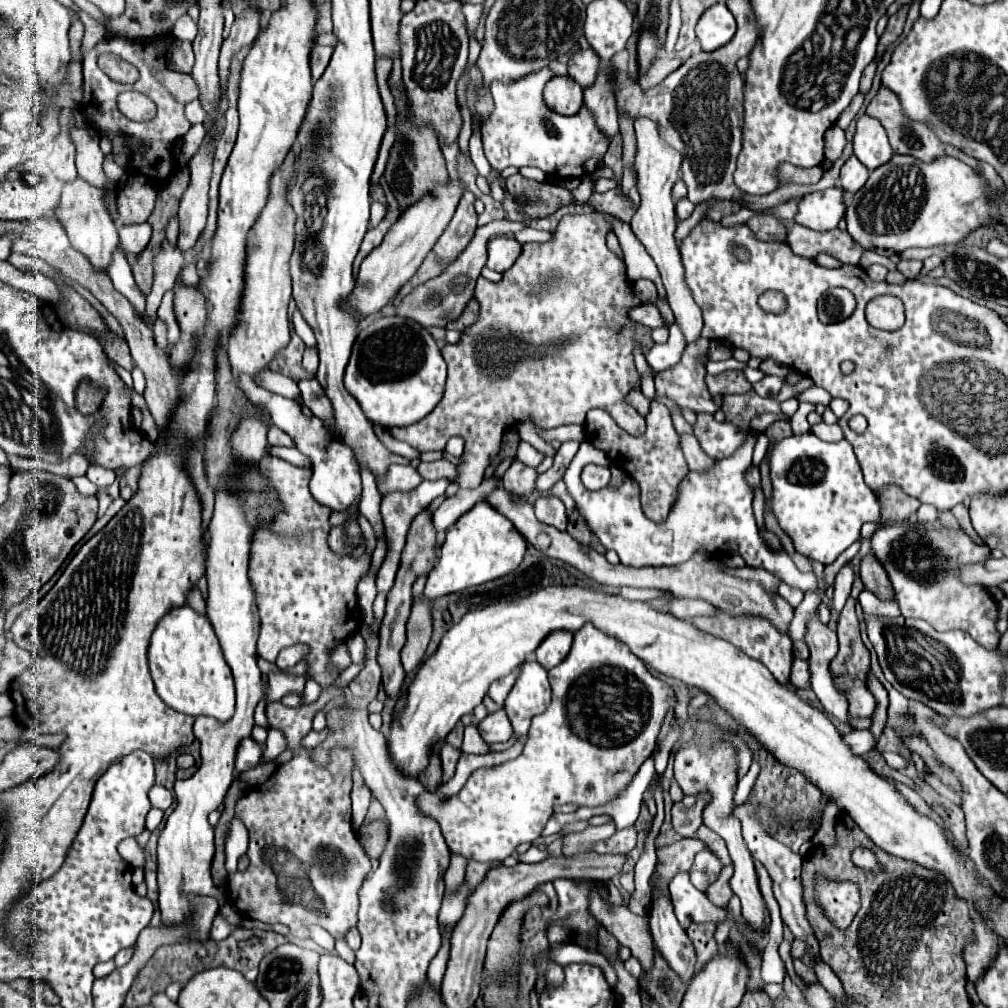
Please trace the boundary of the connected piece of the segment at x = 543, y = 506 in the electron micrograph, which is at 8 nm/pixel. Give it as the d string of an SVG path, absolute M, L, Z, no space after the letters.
M556 496L538 498L536 504L534 504L534 510L536 510L536 518L540 522L550 524L550 526L554 526L558 530L566 530L568 518L566 518L566 508L564 508L560 498L556 498Z

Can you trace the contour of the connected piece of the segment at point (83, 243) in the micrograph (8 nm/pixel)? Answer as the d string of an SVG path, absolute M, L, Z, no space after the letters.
M76 178L74 182L68 182L62 190L62 202L60 202L60 208L56 210L56 216L64 224L64 228L68 232L68 238L70 238L70 244L78 252L82 252L92 262L92 266L96 270L106 272L108 266L112 264L114 252L118 248L118 230L116 230L116 224L112 222L110 214L104 208L102 190L90 186L82 178Z

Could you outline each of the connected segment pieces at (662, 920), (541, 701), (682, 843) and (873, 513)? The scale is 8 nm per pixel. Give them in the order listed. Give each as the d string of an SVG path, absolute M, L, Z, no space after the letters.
M658 892L648 918L652 928L652 938L660 956L680 976L680 980L688 984L696 972L696 952L686 930L678 924L674 916L670 898Z
M536 660L524 662L520 678L504 702L504 710L518 736L526 734L530 720L550 706L550 696L548 672Z
M683 838L670 844L670 846L658 848L656 850L658 864L656 864L654 876L650 878L650 884L654 884L662 892L669 894L670 881L678 872L690 870L694 856L700 850L704 850L704 844L700 840L692 838Z
M812 432L790 436L780 440L770 452L770 478L772 478L772 510L780 522L780 528L794 540L794 548L812 560L832 564L850 544L860 538L860 528L864 522L878 522L880 520L880 504L874 492L866 486L862 478L860 464L850 442L840 440L836 444L822 442Z

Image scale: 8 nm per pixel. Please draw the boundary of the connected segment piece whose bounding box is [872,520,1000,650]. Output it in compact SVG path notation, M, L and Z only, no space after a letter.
M910 520L910 524L914 526L904 522L882 526L872 536L872 552L886 568L898 604L922 604L922 620L934 630L966 630L980 646L994 650L1000 642L996 630L996 602L984 592L984 586L964 586L956 578L958 566L984 562L990 558L990 550L972 542L964 530L954 532L944 526L922 524L916 520Z

